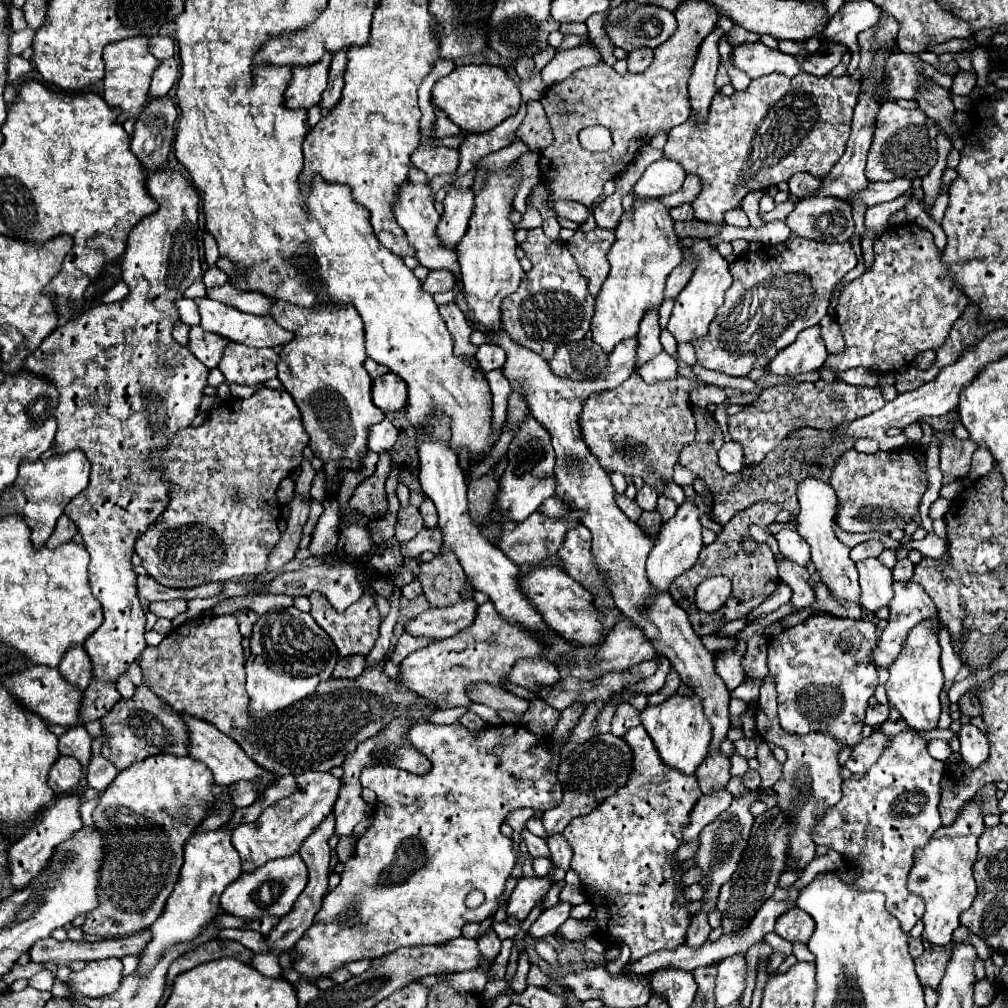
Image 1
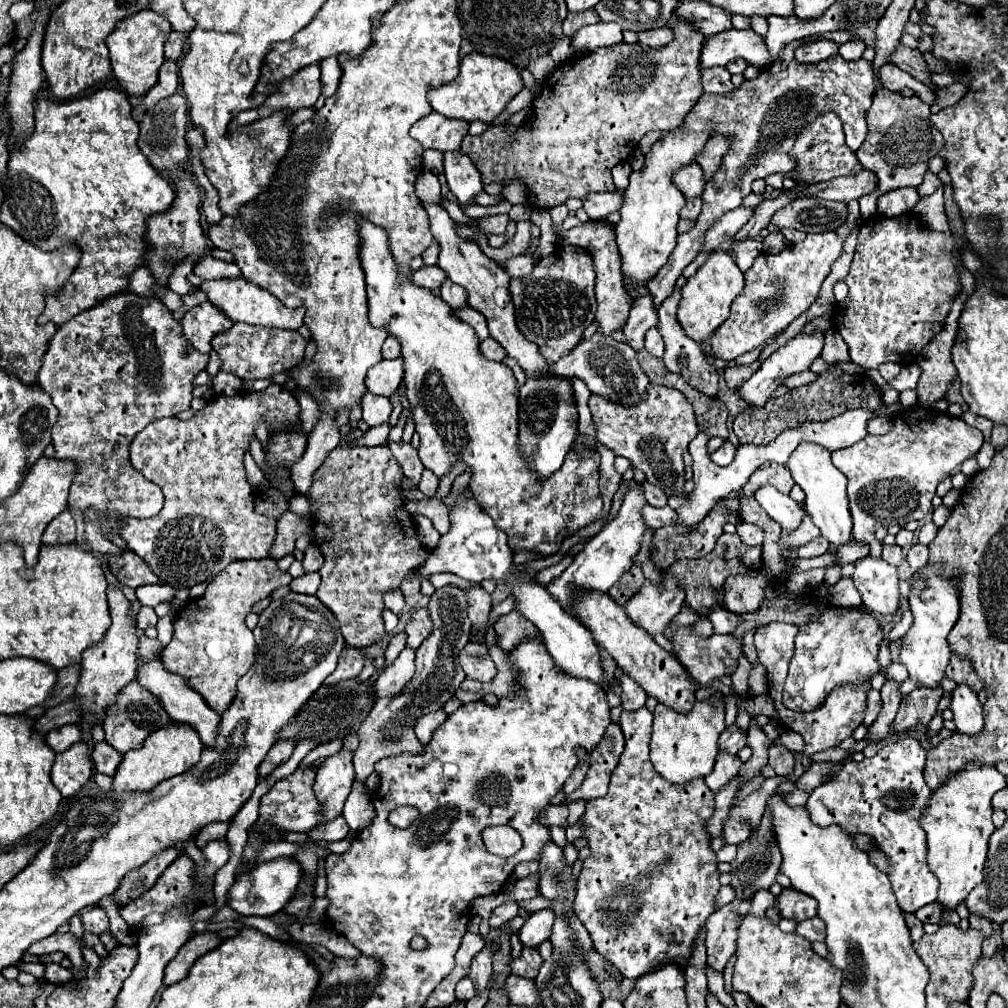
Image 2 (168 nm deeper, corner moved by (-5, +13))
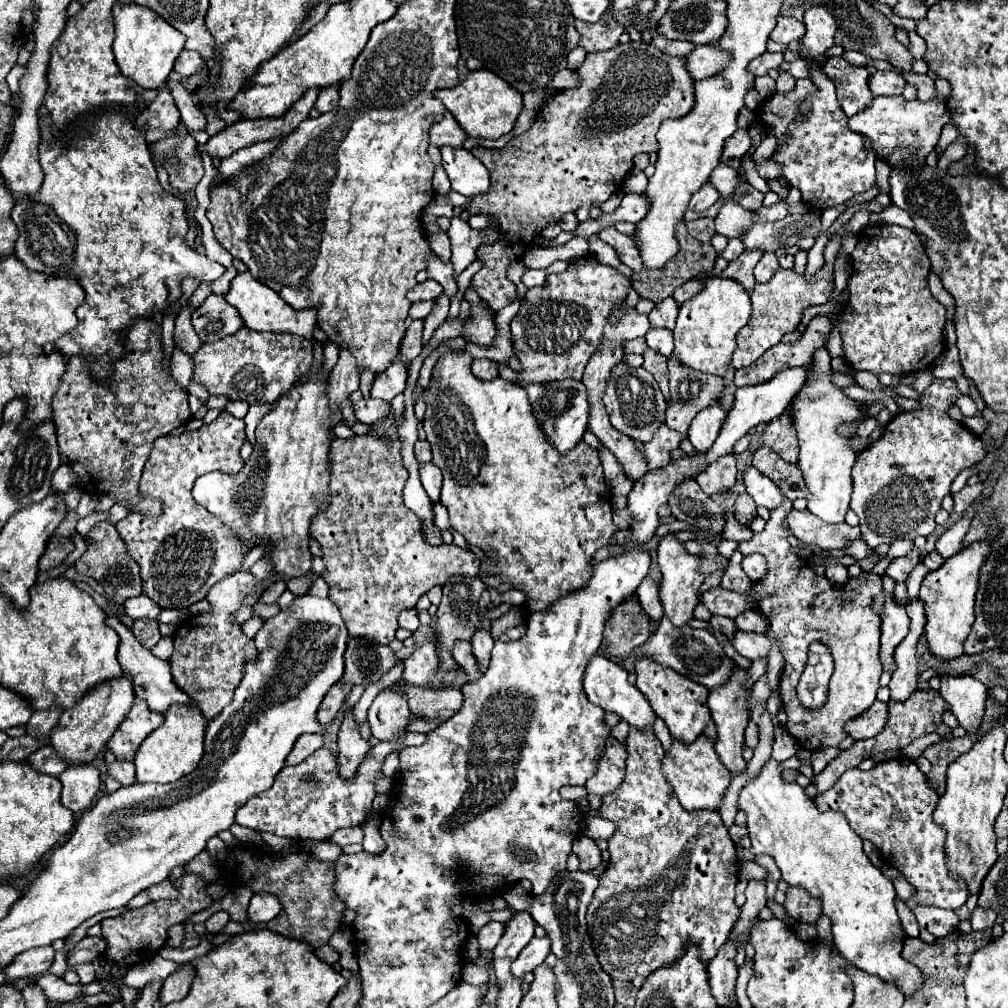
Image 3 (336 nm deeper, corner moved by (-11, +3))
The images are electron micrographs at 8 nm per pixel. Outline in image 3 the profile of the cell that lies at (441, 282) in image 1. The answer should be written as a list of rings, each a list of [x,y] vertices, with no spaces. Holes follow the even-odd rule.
[[[425,280],[423,284],[417,284],[413,290],[407,292],[407,298],[411,302],[419,302],[419,300],[437,300],[443,294],[443,288],[439,282],[435,280]]]

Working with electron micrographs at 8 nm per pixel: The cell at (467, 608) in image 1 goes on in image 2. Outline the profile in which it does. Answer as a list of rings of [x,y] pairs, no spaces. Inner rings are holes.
[[[427,608],[415,610],[415,612],[411,614],[409,624],[405,626],[405,632],[407,632],[407,648],[417,650],[417,648],[421,646],[421,642],[429,636],[429,630],[431,630],[431,628],[433,628],[433,622],[429,622]]]

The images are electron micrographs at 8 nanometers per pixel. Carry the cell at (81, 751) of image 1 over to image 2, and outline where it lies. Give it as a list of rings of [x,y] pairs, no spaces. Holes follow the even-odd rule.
[[[65,724],[65,726],[59,726],[55,730],[51,730],[47,736],[45,736],[45,742],[47,746],[51,746],[57,754],[65,752],[71,744],[79,742],[81,740],[81,728],[77,724]]]

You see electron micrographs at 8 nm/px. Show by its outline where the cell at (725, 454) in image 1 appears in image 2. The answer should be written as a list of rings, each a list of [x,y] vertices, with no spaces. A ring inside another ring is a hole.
[[[725,442],[719,450],[715,450],[713,454],[711,454],[711,460],[717,464],[717,466],[729,466],[731,462],[733,462],[733,458],[735,458],[735,446],[731,444],[731,442]]]

